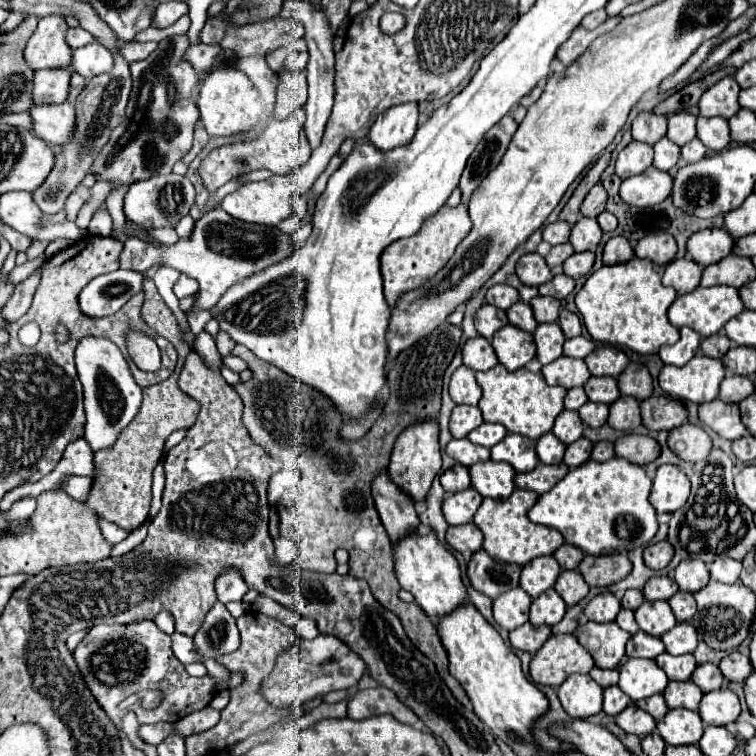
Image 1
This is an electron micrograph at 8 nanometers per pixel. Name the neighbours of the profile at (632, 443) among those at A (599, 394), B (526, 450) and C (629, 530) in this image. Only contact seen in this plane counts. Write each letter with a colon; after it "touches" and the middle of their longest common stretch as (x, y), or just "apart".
A: apart
B: apart
C: touches (630, 461)

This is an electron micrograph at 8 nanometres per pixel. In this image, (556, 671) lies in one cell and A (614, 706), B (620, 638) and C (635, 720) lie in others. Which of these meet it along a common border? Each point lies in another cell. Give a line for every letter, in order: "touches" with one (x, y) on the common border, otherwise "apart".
A: apart
B: touches (585, 649)
C: apart

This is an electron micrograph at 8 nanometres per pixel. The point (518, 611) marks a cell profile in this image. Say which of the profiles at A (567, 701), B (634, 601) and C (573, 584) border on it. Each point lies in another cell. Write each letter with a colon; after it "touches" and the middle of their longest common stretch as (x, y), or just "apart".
A: apart
B: apart
C: apart

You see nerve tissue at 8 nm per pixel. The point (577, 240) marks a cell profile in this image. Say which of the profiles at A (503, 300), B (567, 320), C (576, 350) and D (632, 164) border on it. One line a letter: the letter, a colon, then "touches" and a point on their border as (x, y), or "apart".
A: apart
B: apart
C: apart
D: apart

